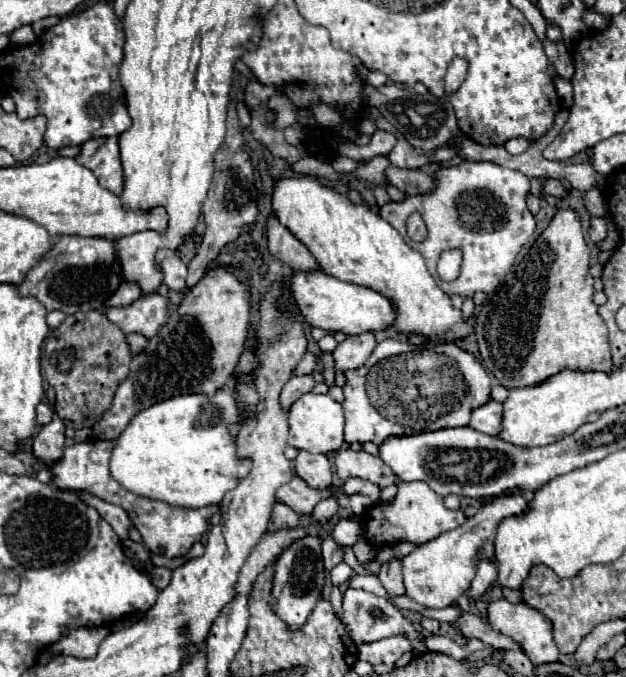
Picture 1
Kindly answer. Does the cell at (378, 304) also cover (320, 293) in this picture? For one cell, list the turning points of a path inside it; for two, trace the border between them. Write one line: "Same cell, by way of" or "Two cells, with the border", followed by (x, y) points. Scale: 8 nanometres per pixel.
Same cell, by way of (329, 291)

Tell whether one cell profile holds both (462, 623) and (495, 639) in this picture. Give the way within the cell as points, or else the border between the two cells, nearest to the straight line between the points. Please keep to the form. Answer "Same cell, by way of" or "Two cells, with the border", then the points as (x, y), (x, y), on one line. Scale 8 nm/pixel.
Same cell, by way of (479, 632)

